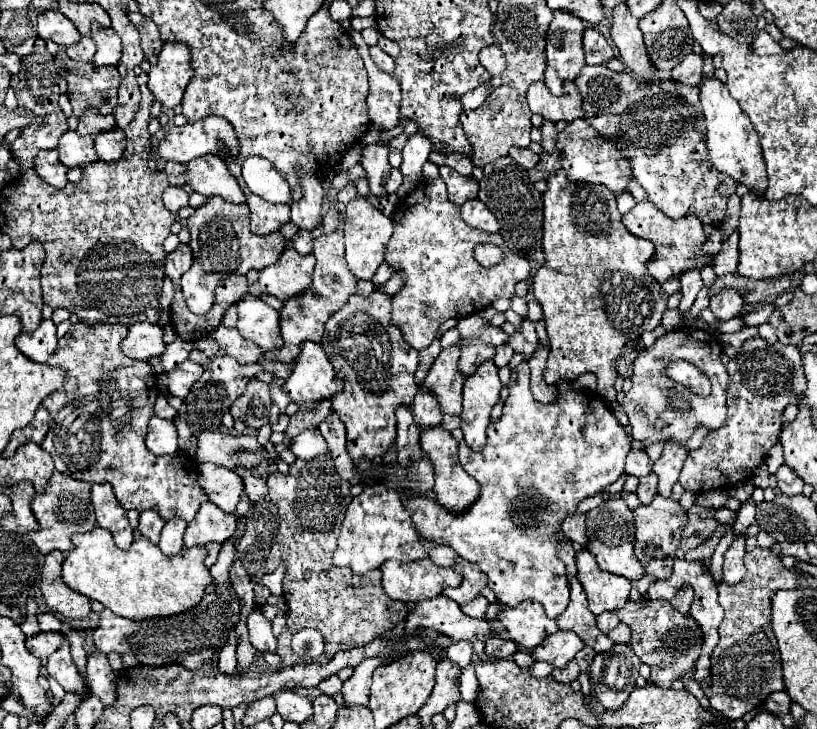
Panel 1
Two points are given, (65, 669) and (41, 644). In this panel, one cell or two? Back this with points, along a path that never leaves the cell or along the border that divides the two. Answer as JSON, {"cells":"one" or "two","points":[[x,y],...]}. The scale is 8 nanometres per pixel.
{"cells":"two","points":[[48,658],[49,656],[51,656],[51,654],[54,654],[62,646],[62,641],[65,637]]}

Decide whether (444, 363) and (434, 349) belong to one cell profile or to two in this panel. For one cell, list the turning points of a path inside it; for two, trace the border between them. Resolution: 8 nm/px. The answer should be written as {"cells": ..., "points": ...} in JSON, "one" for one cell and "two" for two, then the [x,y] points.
{"cells":"two","points":[[420,386],[421,382],[427,377],[435,358],[437,358],[442,350]]}

